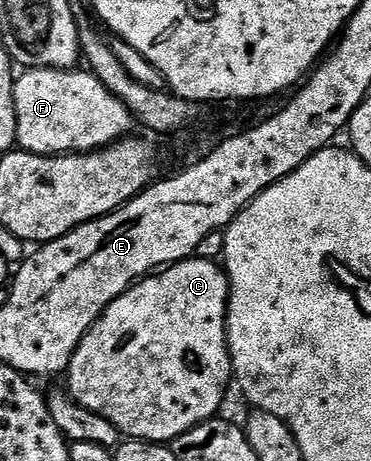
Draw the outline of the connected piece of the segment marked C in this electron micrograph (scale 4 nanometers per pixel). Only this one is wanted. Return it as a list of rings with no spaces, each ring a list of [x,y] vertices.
[[[195,256],[185,258],[183,262],[171,262],[169,266],[137,281],[130,289],[125,290],[120,297],[115,299],[106,311],[101,314],[82,338],[76,352],[70,358],[70,387],[68,393],[74,401],[88,408],[93,414],[107,418],[117,428],[119,435],[127,439],[143,438],[145,442],[160,442],[169,444],[179,438],[188,428],[215,417],[222,406],[222,397],[226,394],[226,385],[232,382],[232,367],[230,365],[230,349],[226,347],[226,304],[230,292],[230,279],[221,265],[209,262],[206,258]]]

